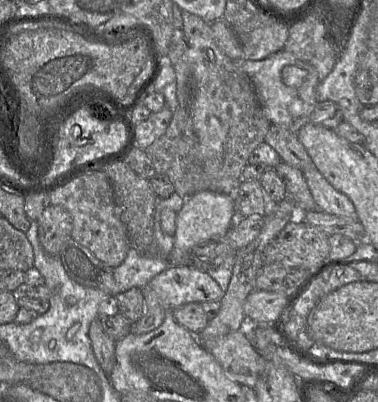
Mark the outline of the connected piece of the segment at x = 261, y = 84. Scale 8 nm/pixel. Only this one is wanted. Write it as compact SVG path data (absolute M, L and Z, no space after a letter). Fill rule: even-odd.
M282 49L262 60L242 60L239 67L251 80L262 112L271 124L285 127L297 134L301 127L310 122L311 114L318 103L316 89L320 83L318 74L311 65ZM287 65L297 66L306 71L306 78L300 87L289 87L283 83L281 72Z

